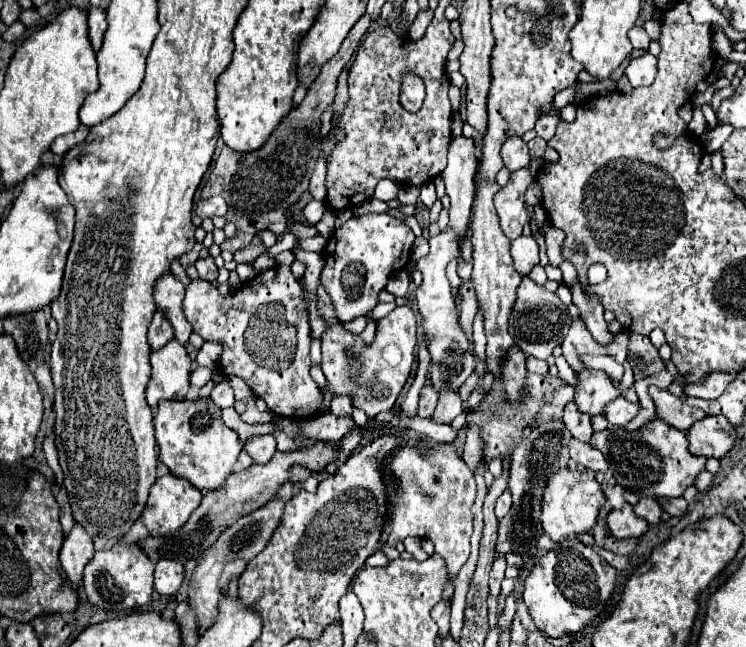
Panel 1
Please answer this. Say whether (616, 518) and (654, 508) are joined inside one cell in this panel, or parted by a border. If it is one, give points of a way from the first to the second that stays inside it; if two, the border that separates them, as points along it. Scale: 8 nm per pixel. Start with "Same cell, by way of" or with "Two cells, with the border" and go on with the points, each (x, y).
Two cells, with the border (633, 506), (633, 511), (635, 512), (635, 515), (637, 517), (641, 517), (641, 519), (644, 519), (650, 526)

